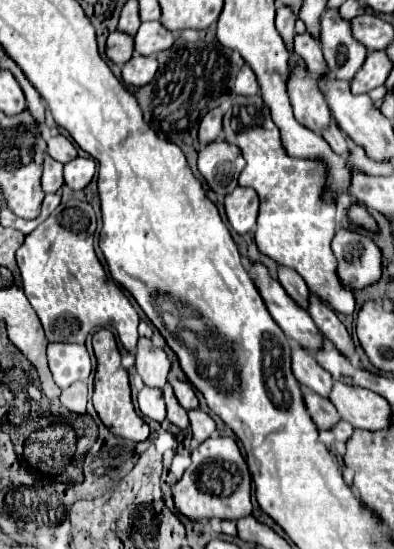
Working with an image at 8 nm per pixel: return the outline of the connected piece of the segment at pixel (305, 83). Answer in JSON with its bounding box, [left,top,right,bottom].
[288,69,330,133]

